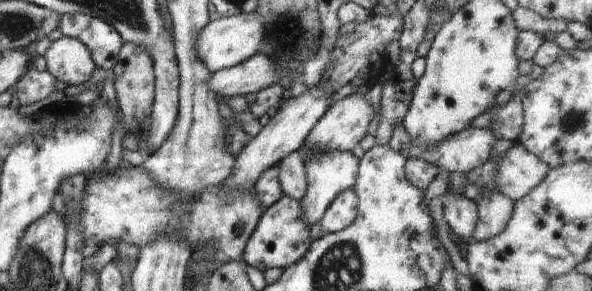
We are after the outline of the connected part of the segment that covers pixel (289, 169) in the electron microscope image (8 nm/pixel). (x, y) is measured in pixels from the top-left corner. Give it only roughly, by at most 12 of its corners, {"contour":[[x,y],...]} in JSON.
{"contour":[[300,152],[277,165],[282,194],[300,201],[308,187]]}

